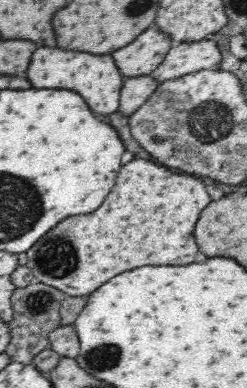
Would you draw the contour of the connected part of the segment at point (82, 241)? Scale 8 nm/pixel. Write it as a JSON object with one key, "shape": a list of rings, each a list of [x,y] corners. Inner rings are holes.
{"shape":[[[132,160],[120,167],[116,184],[104,204],[84,216],[71,216],[48,232],[27,253],[27,265],[36,282],[54,287],[68,297],[89,297],[107,280],[146,264],[192,264],[196,262],[198,248],[194,242],[194,226],[204,210],[211,203],[210,195],[202,181],[194,176],[170,172],[168,167],[148,160]]]}

